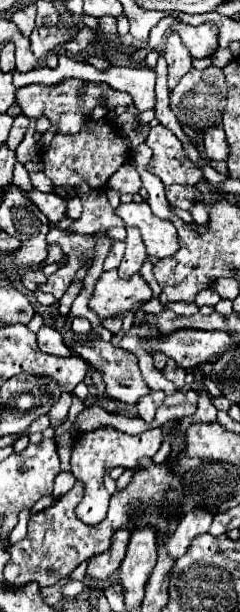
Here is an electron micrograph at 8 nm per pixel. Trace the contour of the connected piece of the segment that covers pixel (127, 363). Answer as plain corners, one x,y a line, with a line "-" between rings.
90,339
90,341
68,341
68,345
72,345
74,351
82,359
86,359
96,371
102,373
108,397
122,401
122,403
138,403
140,397
150,393
150,387
146,385
146,381
138,369
138,359
130,351
124,351
122,347
116,347
116,345
100,341
100,339
96,339
96,341
94,339

